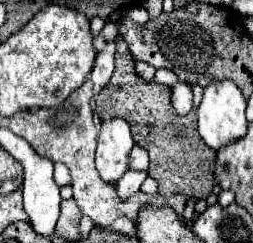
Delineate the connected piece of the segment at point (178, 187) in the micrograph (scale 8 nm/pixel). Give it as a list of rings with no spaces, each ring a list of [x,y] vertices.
[[[123,37],[115,39],[115,71],[111,81],[95,97],[95,115],[103,121],[105,117],[121,117],[129,123],[133,139],[139,147],[149,153],[149,177],[159,183],[159,195],[187,195],[193,199],[205,199],[215,185],[215,151],[207,149],[199,139],[195,127],[195,111],[185,117],[177,115],[171,107],[171,89],[153,81],[143,81],[135,71],[135,59]]]

